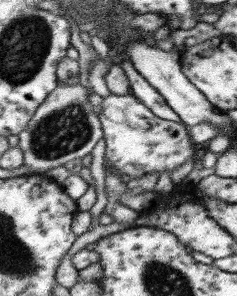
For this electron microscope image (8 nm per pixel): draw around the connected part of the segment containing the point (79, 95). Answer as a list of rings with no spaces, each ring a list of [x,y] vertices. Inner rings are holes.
[[[60,84],[37,109],[27,128],[19,134],[19,143],[24,150],[24,165],[32,174],[44,174],[51,168],[57,168],[57,156],[79,152],[87,156],[93,152],[97,142],[104,138],[104,128],[99,114],[95,114],[93,104],[89,102],[89,89],[79,84]]]

